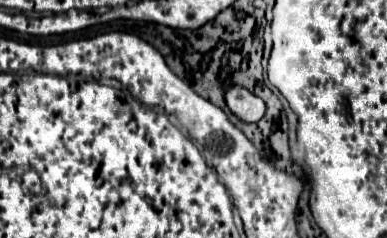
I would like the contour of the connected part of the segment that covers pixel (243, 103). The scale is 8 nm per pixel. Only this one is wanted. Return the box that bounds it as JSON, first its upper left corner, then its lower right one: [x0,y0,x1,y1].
[225,86,265,122]

